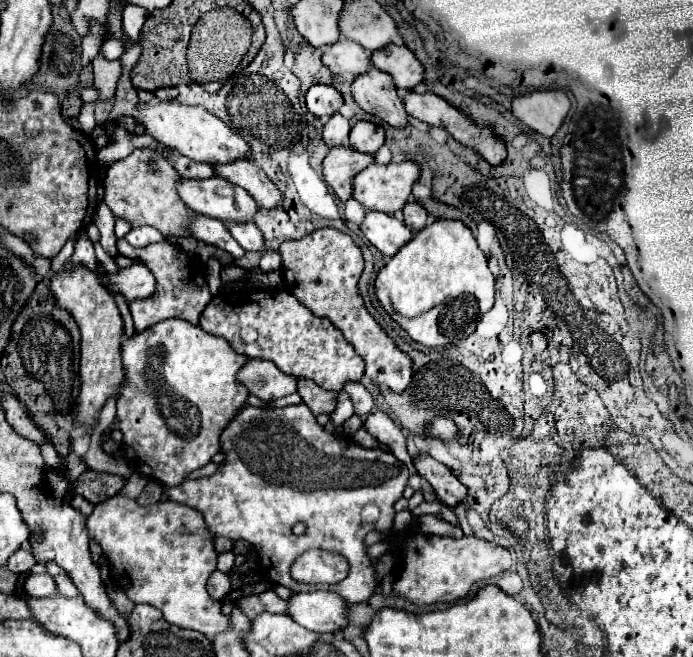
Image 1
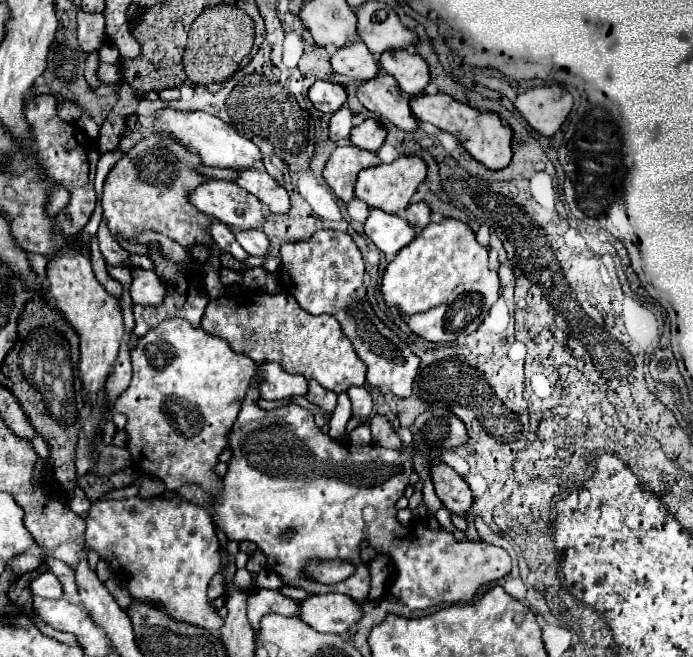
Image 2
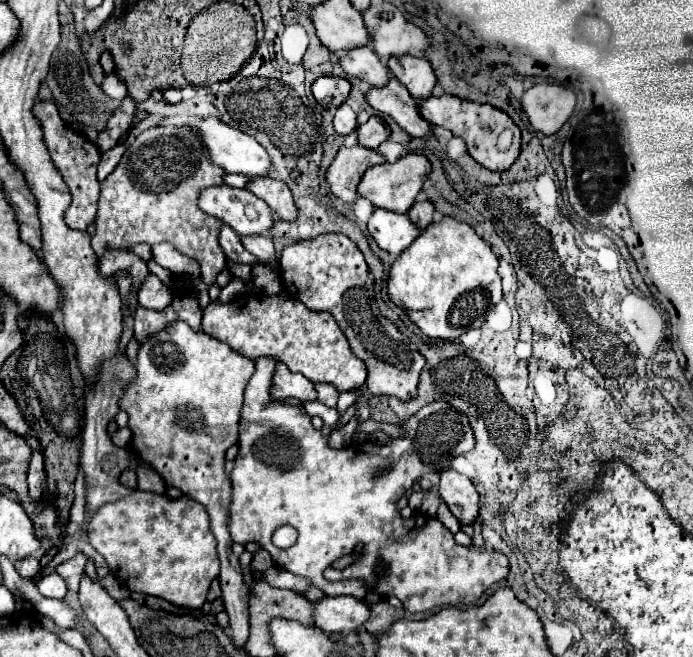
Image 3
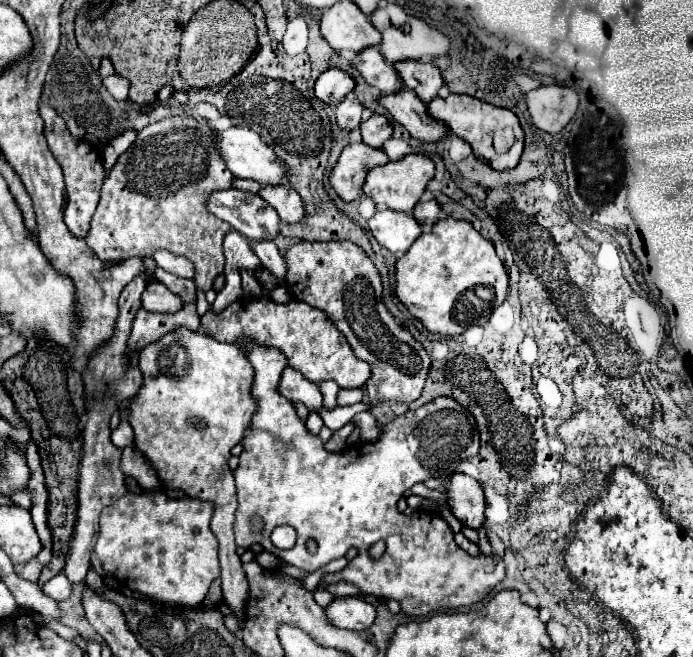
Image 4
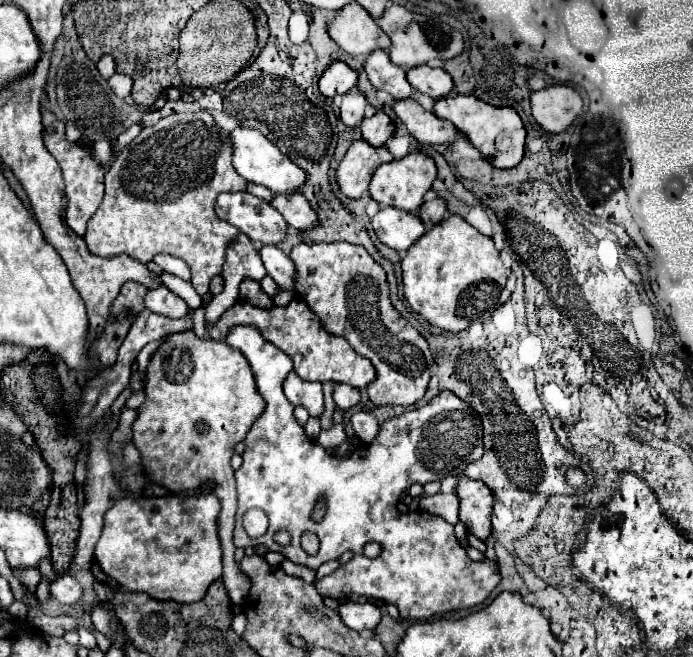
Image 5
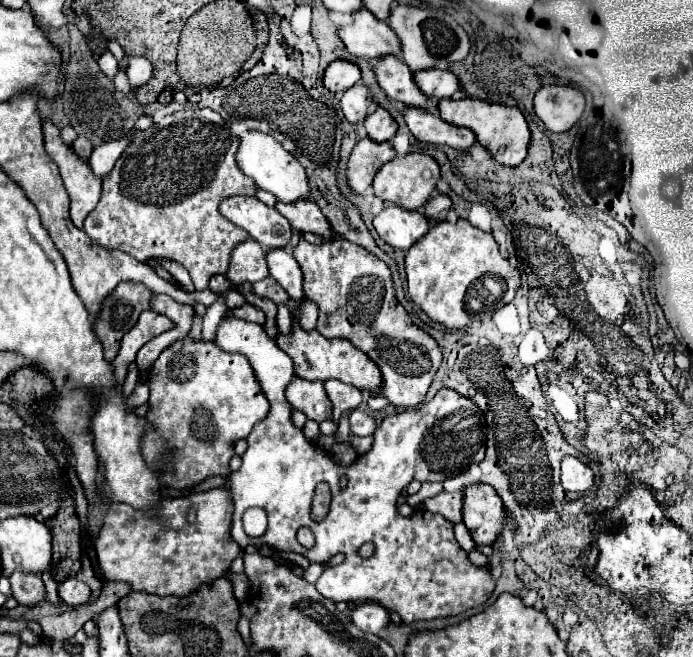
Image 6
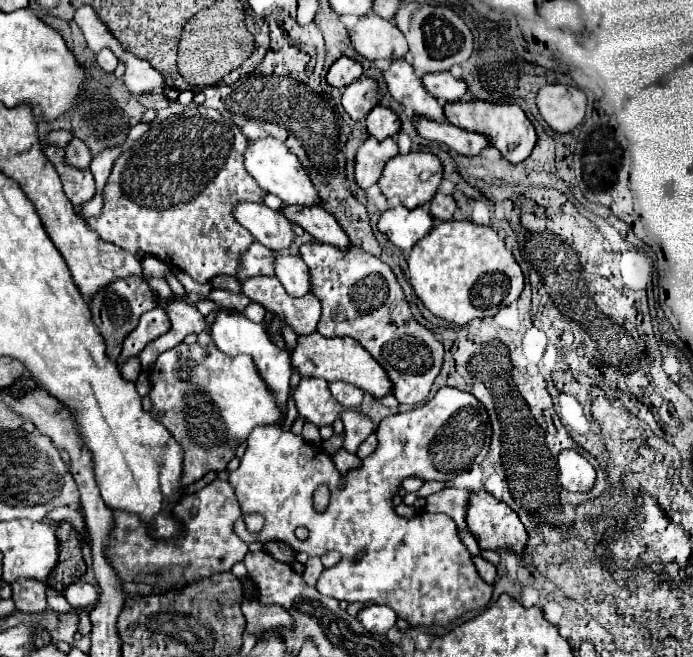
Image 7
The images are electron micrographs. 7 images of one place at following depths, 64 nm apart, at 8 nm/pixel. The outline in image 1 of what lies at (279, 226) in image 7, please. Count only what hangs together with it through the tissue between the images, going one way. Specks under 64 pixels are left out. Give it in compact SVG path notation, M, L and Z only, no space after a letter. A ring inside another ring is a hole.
M220 176L212 178L180 178L178 194L182 202L194 210L196 214L204 214L210 218L218 218L222 222L244 222L252 220L256 214L256 202L244 188L236 184L228 184L228 180Z

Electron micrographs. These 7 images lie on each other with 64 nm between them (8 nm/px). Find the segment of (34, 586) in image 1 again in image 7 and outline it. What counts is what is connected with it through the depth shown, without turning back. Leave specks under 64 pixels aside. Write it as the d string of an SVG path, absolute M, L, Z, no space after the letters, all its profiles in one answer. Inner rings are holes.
M74 582L74 584L70 584L62 594L64 594L64 598L66 598L74 608L88 606L88 604L92 604L92 602L98 598L94 586L88 584L88 582Z

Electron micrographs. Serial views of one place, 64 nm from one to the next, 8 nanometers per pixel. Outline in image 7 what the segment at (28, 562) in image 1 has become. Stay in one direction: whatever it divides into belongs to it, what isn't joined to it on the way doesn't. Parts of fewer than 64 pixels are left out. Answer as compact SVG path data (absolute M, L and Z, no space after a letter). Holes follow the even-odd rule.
M22 578L10 584L12 586L12 600L20 612L42 612L46 604L46 586L40 580Z

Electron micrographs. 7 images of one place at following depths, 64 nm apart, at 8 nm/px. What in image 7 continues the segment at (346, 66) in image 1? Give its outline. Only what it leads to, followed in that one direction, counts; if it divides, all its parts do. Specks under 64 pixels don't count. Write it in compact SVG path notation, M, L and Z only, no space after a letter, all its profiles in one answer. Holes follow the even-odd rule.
M404 58L390 62L388 70L384 72L384 82L396 102L416 114L428 116L430 120L444 122L442 104L424 90L420 78L412 72L412 66Z

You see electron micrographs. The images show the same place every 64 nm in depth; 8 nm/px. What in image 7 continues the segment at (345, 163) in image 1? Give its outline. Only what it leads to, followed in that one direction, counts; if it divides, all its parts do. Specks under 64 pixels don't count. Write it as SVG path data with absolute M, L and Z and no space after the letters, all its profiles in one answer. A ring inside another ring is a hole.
M372 136L366 138L354 158L354 178L356 178L358 188L366 190L372 184L376 184L384 164L390 158L394 158L396 154L398 154L398 146L392 138L388 138L384 142L372 140Z

